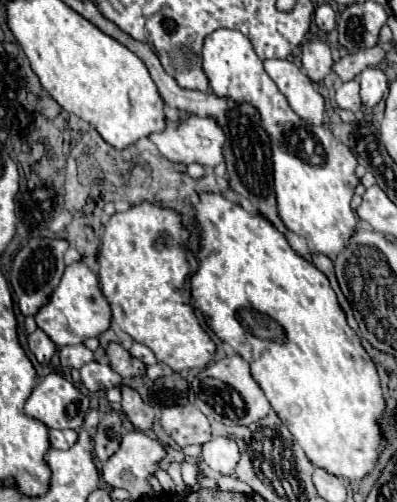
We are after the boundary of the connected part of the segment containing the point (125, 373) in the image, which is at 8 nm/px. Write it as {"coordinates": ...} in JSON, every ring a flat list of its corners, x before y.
{"coordinates":[[111,343,107,349,107,357,111,363,111,369,117,371,123,379,133,379,133,377,145,377,145,363,131,357,129,351,125,351,121,345]]}

